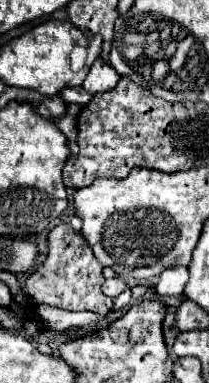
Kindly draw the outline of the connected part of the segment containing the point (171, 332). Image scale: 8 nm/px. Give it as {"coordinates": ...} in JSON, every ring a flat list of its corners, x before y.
{"coordinates":[[171,307,171,309,167,311,167,315,165,315,163,333,165,333,165,343,167,343,167,347,171,347,171,345,175,343,175,337,181,333,181,331,177,329,177,325,175,325,175,309,173,309,173,307]]}

